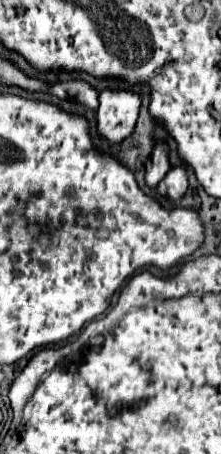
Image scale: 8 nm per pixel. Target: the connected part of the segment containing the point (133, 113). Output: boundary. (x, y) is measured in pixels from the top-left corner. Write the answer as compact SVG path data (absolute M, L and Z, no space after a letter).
M101 91L97 107L97 133L105 141L119 145L133 133L139 105L141 97L135 91Z

